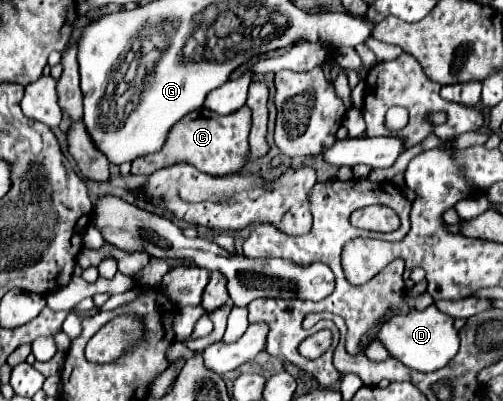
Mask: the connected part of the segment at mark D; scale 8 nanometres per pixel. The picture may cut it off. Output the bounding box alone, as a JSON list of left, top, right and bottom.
[378,305,460,373]

